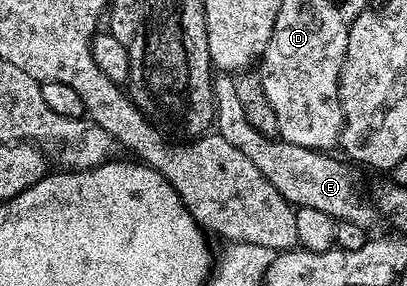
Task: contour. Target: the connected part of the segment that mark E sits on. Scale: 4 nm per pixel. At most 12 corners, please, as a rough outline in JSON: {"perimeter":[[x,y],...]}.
{"perimeter":[[234,77],[212,79],[216,132],[303,209],[365,230],[359,170],[250,128]]}

